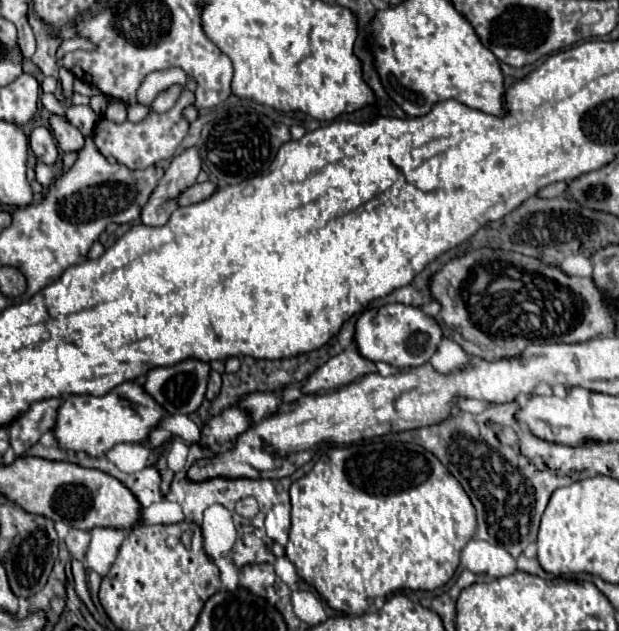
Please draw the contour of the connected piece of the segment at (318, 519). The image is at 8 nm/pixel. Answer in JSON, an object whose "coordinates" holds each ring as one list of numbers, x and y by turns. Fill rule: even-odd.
{"coordinates":[[376,439,376,441,348,445,348,447,332,447,320,457,320,461,314,465,314,469,310,473,306,473,304,477,300,477,298,481,292,483,290,503,290,541,286,545,286,557,296,565,298,577,302,581,306,581,308,585,312,585,320,593,320,597,328,603,328,607,332,607,334,611,342,611,346,615,364,615,370,611,374,601,386,599,392,593,402,591,402,589,430,591,430,589,442,587,454,575,454,571,458,567,460,551,474,537,474,531,476,531,476,511,474,511,474,505,470,503,466,491,462,489,462,485,454,479,454,475,450,475,450,471,446,471,446,467,430,451,426,453,424,447,414,445,414,443,398,445,398,441,394,443,394,441]]}

